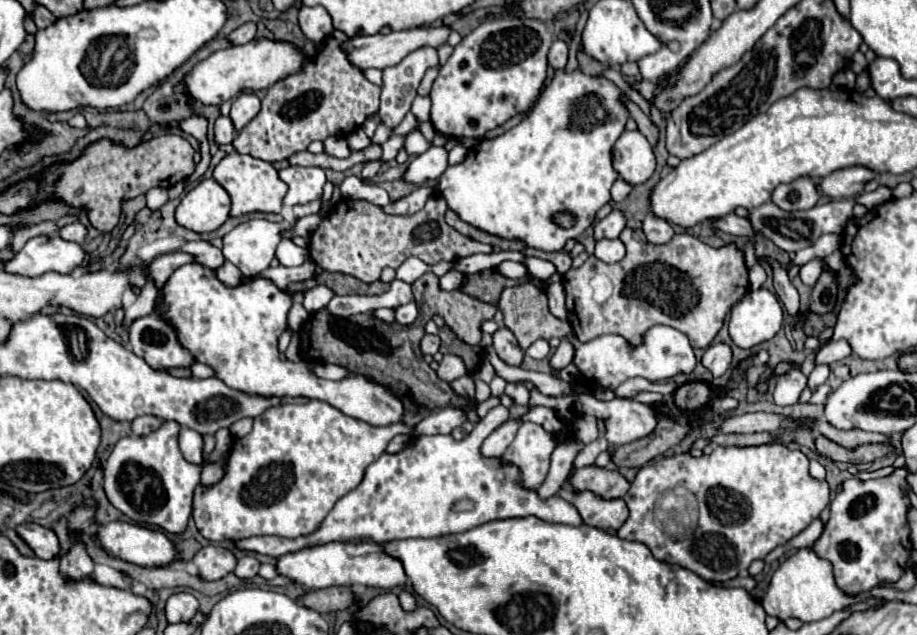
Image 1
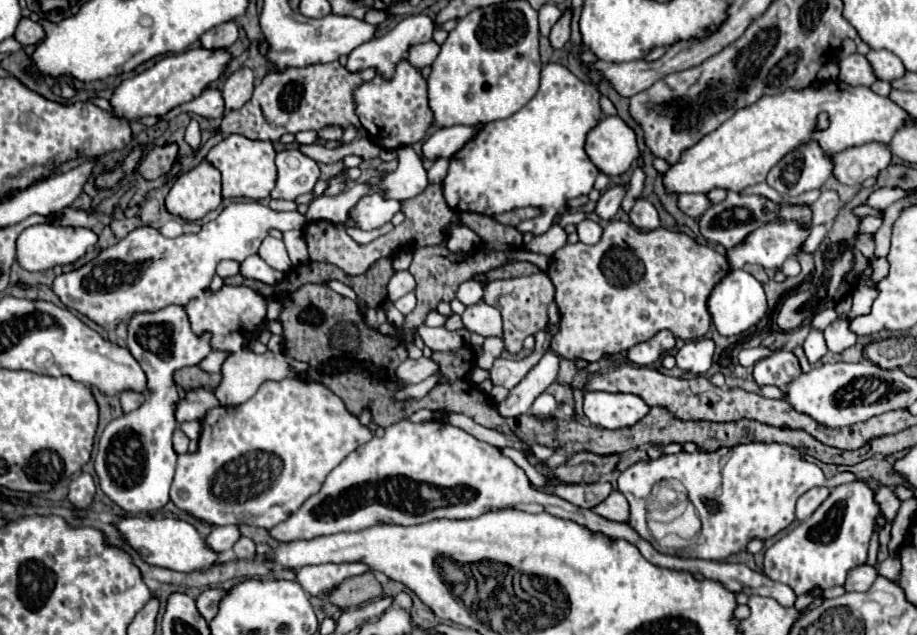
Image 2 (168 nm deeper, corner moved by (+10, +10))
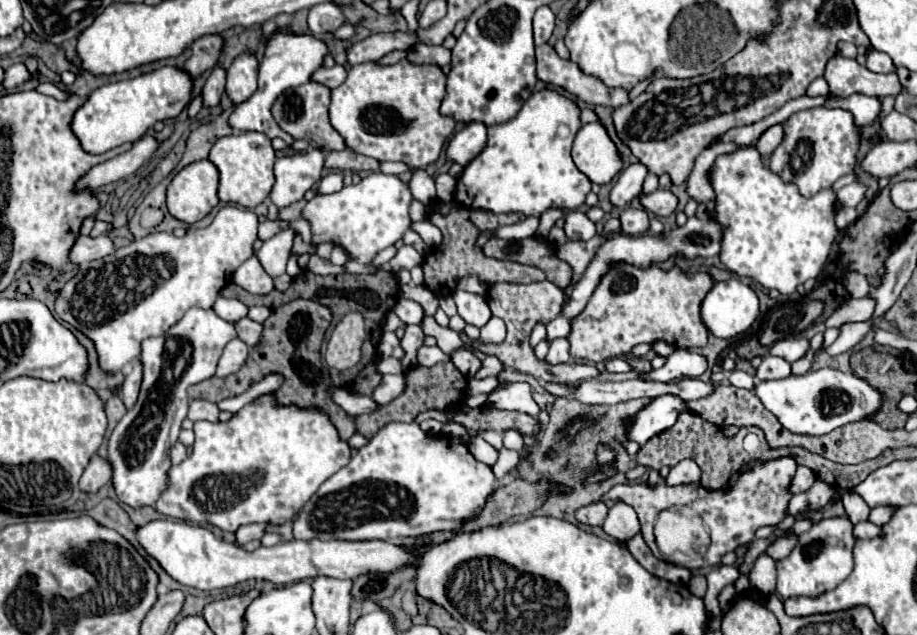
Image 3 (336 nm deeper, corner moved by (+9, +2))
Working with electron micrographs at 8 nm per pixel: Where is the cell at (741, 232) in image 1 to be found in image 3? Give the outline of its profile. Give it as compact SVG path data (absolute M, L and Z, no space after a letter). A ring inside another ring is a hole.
M657 189L653 193L639 195L639 201L641 201L645 211L655 213L657 217L671 215L677 209L677 197L671 191L665 191L665 189Z

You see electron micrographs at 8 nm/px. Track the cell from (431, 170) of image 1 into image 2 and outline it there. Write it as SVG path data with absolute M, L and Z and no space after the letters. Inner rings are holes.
M444 127L436 129L432 135L428 135L422 143L422 157L424 161L436 161L438 157L452 157L466 141L470 141L476 135L476 127Z

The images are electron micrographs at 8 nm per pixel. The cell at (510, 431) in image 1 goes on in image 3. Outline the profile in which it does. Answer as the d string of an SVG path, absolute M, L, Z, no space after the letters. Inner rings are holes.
M557 337L557 339L551 341L549 353L547 353L547 361L553 363L553 365L555 365L555 363L567 363L567 361L571 361L567 337Z

